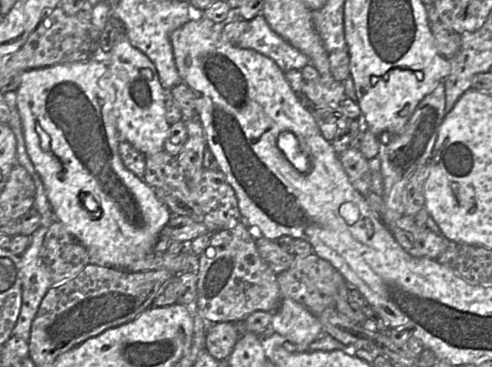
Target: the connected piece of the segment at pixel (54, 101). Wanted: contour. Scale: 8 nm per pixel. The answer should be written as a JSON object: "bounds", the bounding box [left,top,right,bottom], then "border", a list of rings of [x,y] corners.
{"bounds":[16,54,173,269],"border":[[[102,54],[93,58],[71,64],[57,64],[53,66],[30,69],[22,73],[21,83],[16,90],[17,108],[21,118],[23,137],[28,156],[39,174],[45,188],[47,199],[52,207],[54,218],[61,222],[65,229],[81,243],[88,253],[89,263],[97,266],[126,269],[133,262],[142,259],[149,252],[154,250],[161,231],[173,216],[167,206],[156,196],[154,190],[142,178],[137,177],[128,170],[119,153],[120,139],[117,131],[116,117],[113,103],[109,93],[99,85],[99,80],[105,74],[107,66],[103,63]]]}

